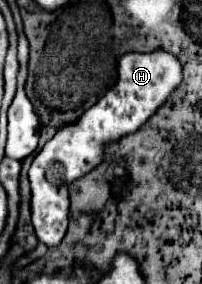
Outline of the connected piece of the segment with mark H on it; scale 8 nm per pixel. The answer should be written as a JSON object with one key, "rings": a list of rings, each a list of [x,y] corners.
{"rings":[[[152,52],[152,54],[124,54],[118,62],[118,82],[90,108],[82,114],[82,118],[70,126],[64,126],[54,134],[50,142],[36,154],[32,166],[28,170],[30,180],[30,210],[32,210],[32,226],[36,230],[38,240],[46,246],[58,246],[68,228],[68,184],[82,174],[88,174],[102,162],[104,148],[108,142],[114,142],[134,130],[138,130],[162,102],[178,88],[182,82],[180,62],[176,56],[168,52]]]}

